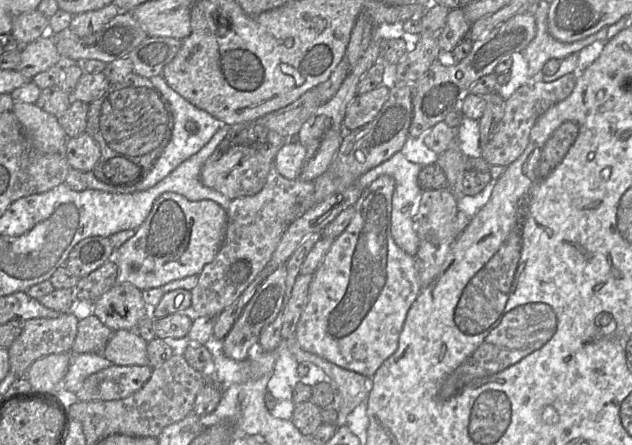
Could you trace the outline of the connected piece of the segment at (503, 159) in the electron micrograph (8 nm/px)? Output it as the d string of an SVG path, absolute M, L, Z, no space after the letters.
M598 40L581 49L578 54L578 69L555 81L544 82L538 78L530 78L520 86L505 101L504 115L491 139L481 148L482 158L491 166L507 167L526 149L529 143L530 131L537 119L552 105L566 99L573 91L579 73L587 68L602 52L608 40Z

